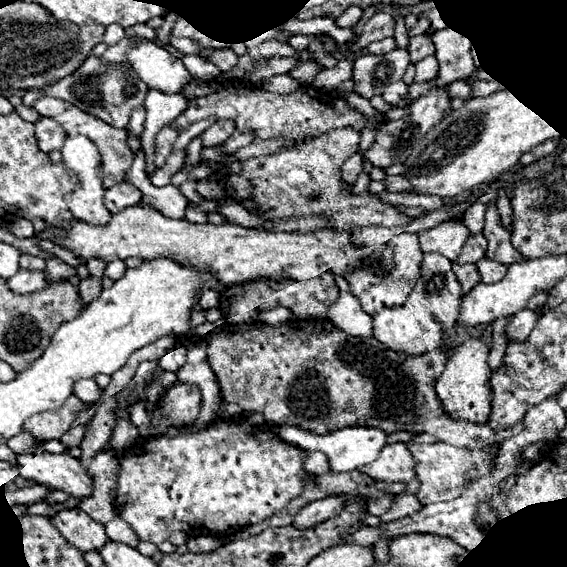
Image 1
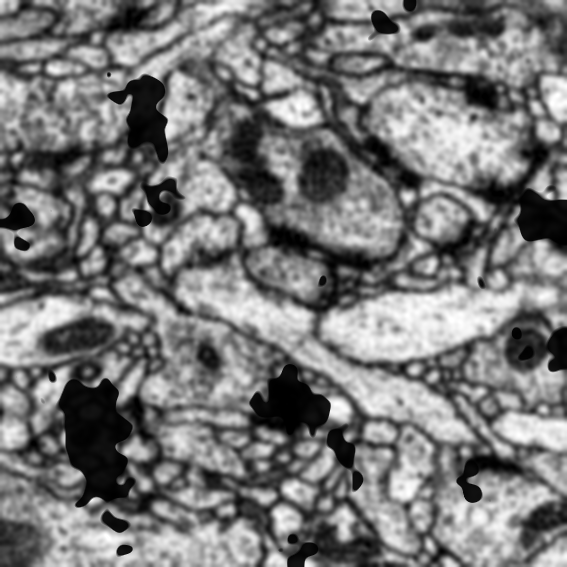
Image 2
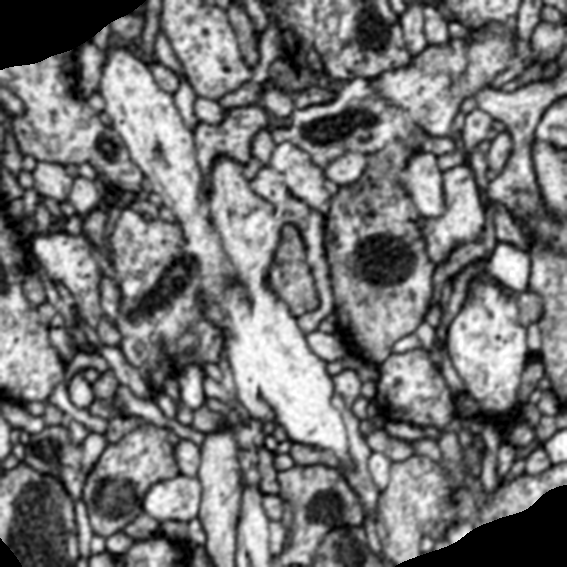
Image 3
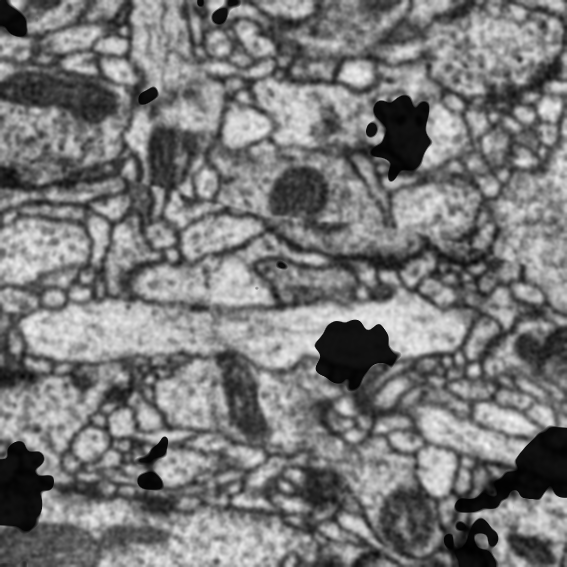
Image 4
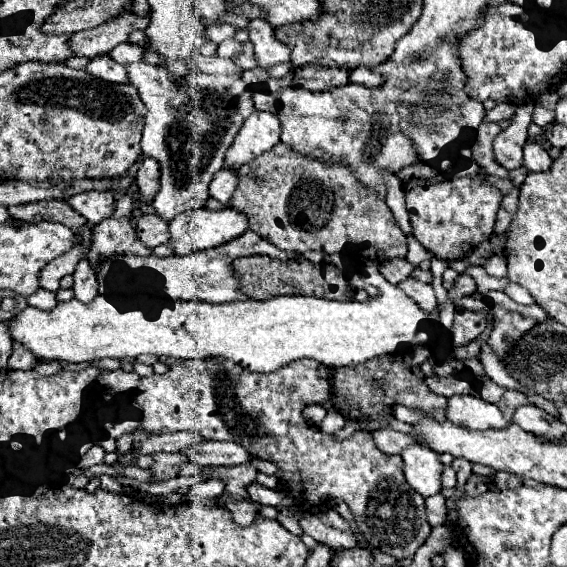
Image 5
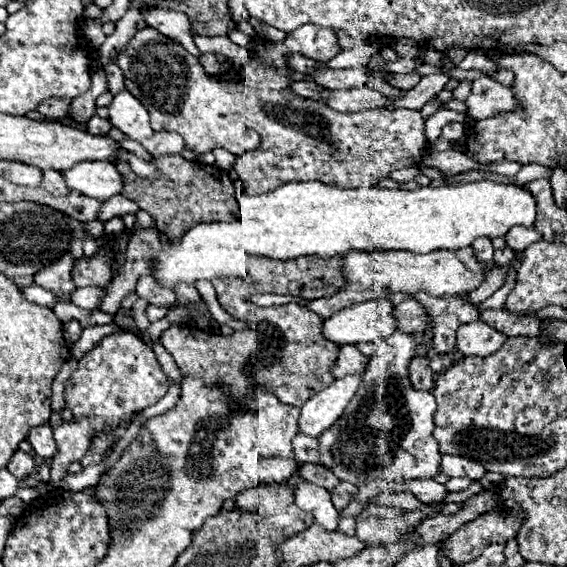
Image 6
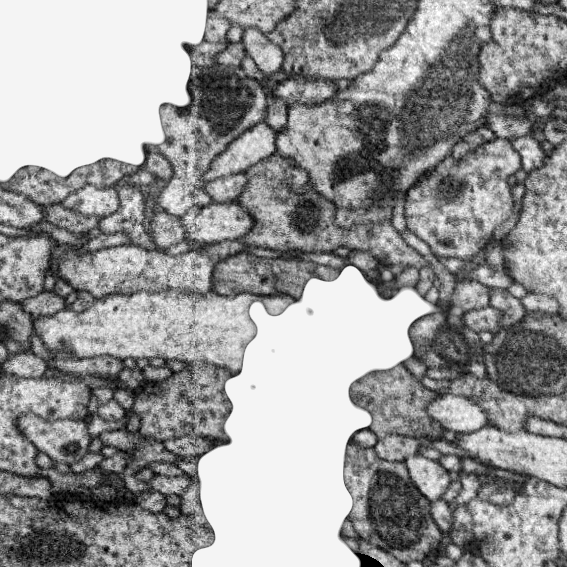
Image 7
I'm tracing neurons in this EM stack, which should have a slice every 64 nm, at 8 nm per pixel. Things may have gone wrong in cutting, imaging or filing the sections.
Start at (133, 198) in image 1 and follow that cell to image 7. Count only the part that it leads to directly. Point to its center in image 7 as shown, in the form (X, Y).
(393, 448)

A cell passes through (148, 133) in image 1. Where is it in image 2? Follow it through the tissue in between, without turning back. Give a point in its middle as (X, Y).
(299, 493)

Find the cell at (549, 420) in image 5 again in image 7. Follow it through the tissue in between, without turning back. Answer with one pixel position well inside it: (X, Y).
(533, 425)

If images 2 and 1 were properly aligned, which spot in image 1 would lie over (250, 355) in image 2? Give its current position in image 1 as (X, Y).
(271, 212)

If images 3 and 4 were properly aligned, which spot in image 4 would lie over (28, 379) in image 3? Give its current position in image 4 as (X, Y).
(263, 549)

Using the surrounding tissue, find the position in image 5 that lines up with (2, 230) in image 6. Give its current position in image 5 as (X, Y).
(560, 368)

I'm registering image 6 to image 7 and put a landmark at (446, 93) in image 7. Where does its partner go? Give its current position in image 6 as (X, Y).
(133, 497)

